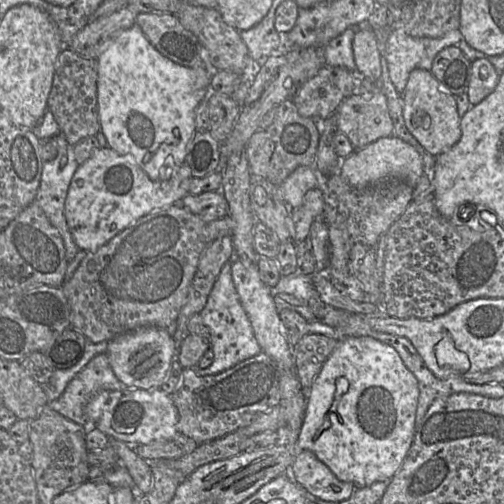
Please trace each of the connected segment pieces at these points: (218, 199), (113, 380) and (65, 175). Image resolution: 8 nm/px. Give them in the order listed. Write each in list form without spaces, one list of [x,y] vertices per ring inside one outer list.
[[[222,191],[187,194],[180,205],[206,221],[229,216],[229,204]]]
[[[107,354],[94,356],[69,382],[61,396],[50,406],[64,417],[85,427],[91,427],[85,407],[93,396],[104,390],[125,390],[127,386],[114,374]]]
[[[60,133],[51,138],[57,147],[57,156],[51,161],[43,162],[40,185],[34,202],[43,210],[50,223],[60,233],[67,262],[77,254],[75,244],[64,215],[64,204],[72,177],[79,164],[75,159],[74,148]]]

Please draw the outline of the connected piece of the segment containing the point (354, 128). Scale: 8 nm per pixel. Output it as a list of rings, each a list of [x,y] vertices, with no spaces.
[[[376,92],[373,97],[352,95],[334,115],[337,130],[348,137],[355,150],[394,135],[387,98],[382,92]]]

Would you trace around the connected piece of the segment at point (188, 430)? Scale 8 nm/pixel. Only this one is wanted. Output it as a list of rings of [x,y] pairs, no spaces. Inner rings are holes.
[[[264,351],[218,374],[200,376],[195,367],[182,369],[179,386],[171,394],[178,410],[178,432],[198,444],[221,438],[248,426],[260,414],[280,402],[276,362]]]

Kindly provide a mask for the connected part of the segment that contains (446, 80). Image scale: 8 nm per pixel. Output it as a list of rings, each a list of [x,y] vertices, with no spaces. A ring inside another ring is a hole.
[[[450,46],[436,55],[431,73],[443,90],[456,97],[467,93],[471,64],[458,46]]]

